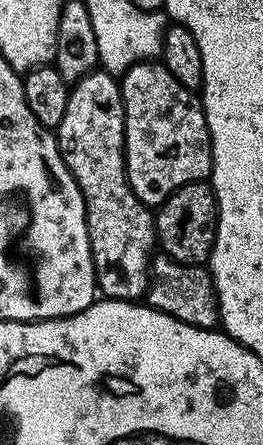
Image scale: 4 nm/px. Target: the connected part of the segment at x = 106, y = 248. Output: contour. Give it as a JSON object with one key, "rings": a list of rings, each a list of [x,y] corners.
{"rings":[[[97,69],[71,84],[66,114],[54,134],[62,161],[84,194],[99,294],[109,299],[139,300],[148,290],[150,252],[158,240],[153,212],[134,193],[124,167],[124,102],[117,76]]]}

